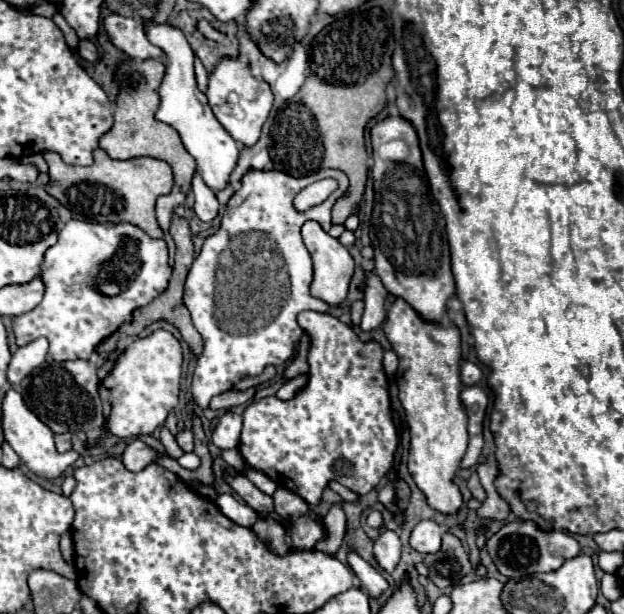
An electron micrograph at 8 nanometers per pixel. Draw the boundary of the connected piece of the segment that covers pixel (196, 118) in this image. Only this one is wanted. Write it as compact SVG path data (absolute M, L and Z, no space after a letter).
M147 21L145 29L149 35L149 41L167 53L167 63L165 63L167 69L165 69L165 77L163 77L163 83L159 89L161 107L155 117L157 117L157 121L171 125L179 133L187 153L191 153L195 157L199 173L201 173L203 181L207 183L207 187L211 187L213 191L221 191L229 181L229 173L235 169L235 163L239 157L239 147L233 141L233 137L229 137L229 133L225 133L225 127L211 113L207 97L197 89L195 73L193 73L195 55L193 55L191 45L187 43L183 31L171 27L167 23L157 25L153 21Z

